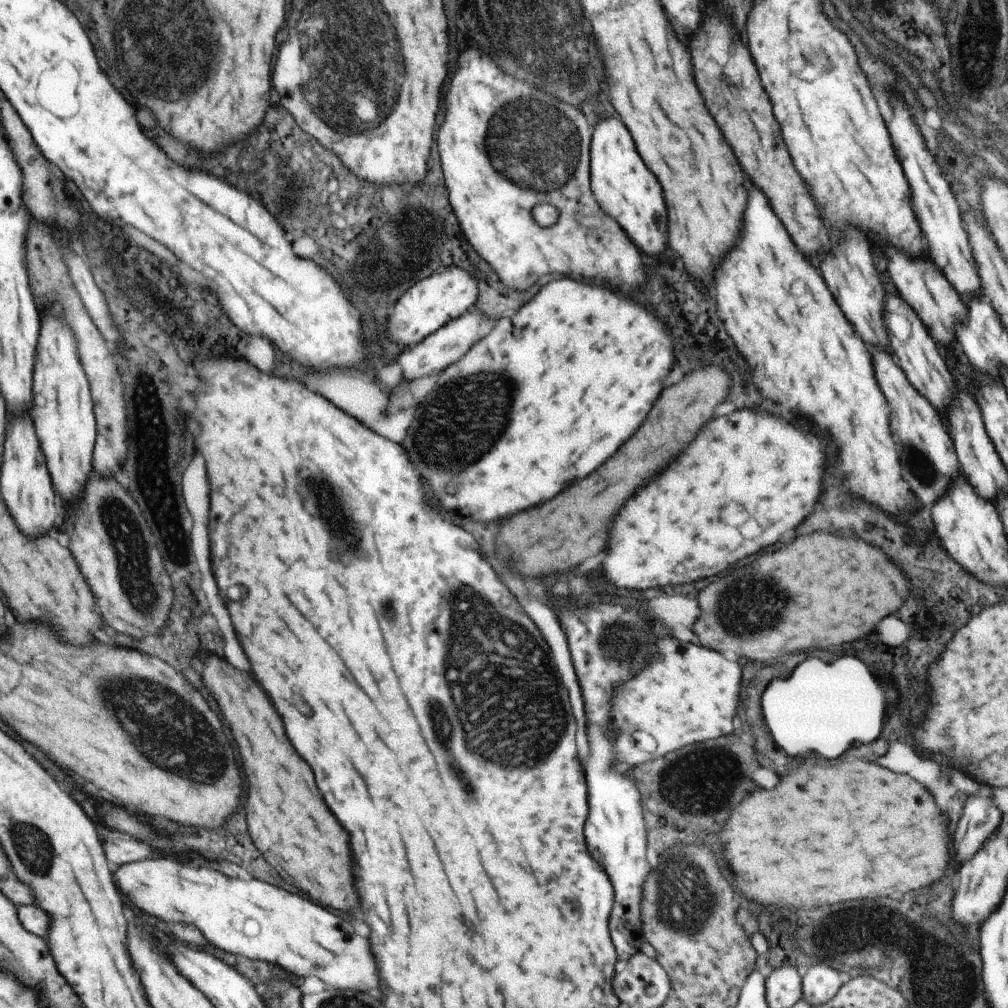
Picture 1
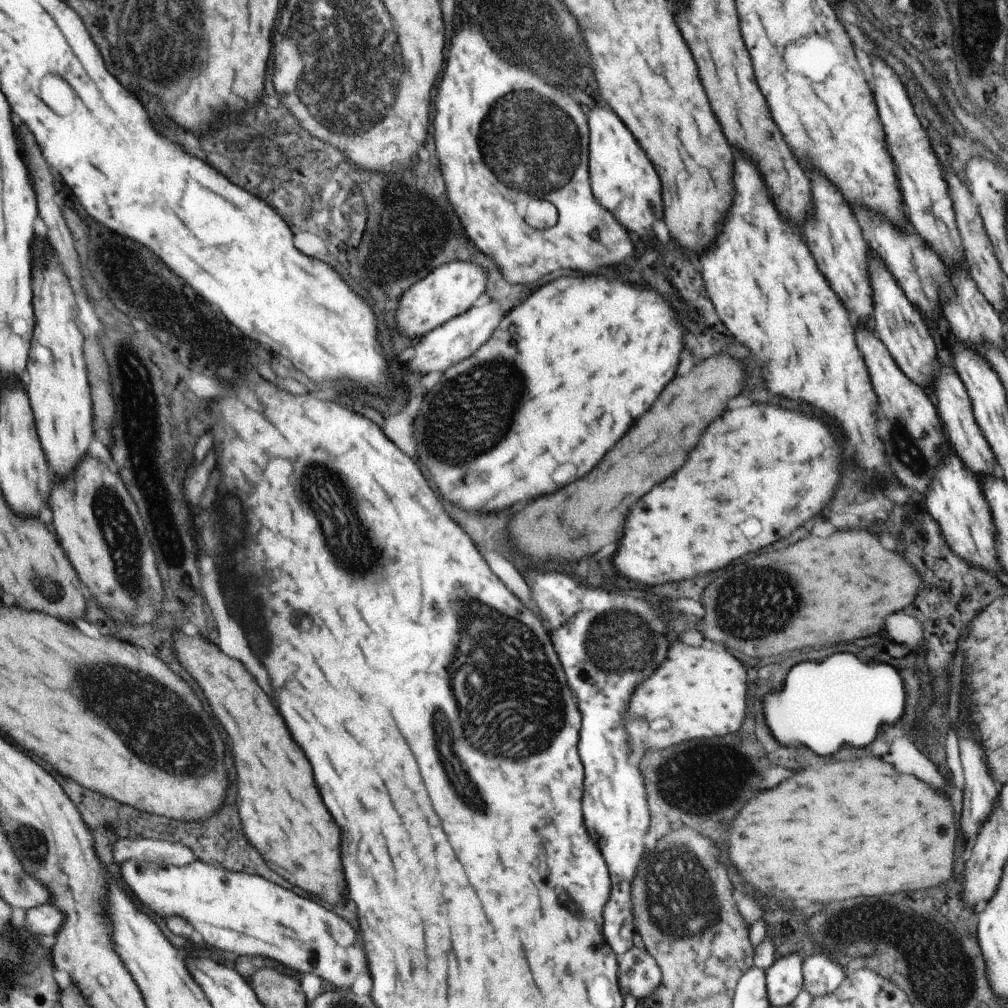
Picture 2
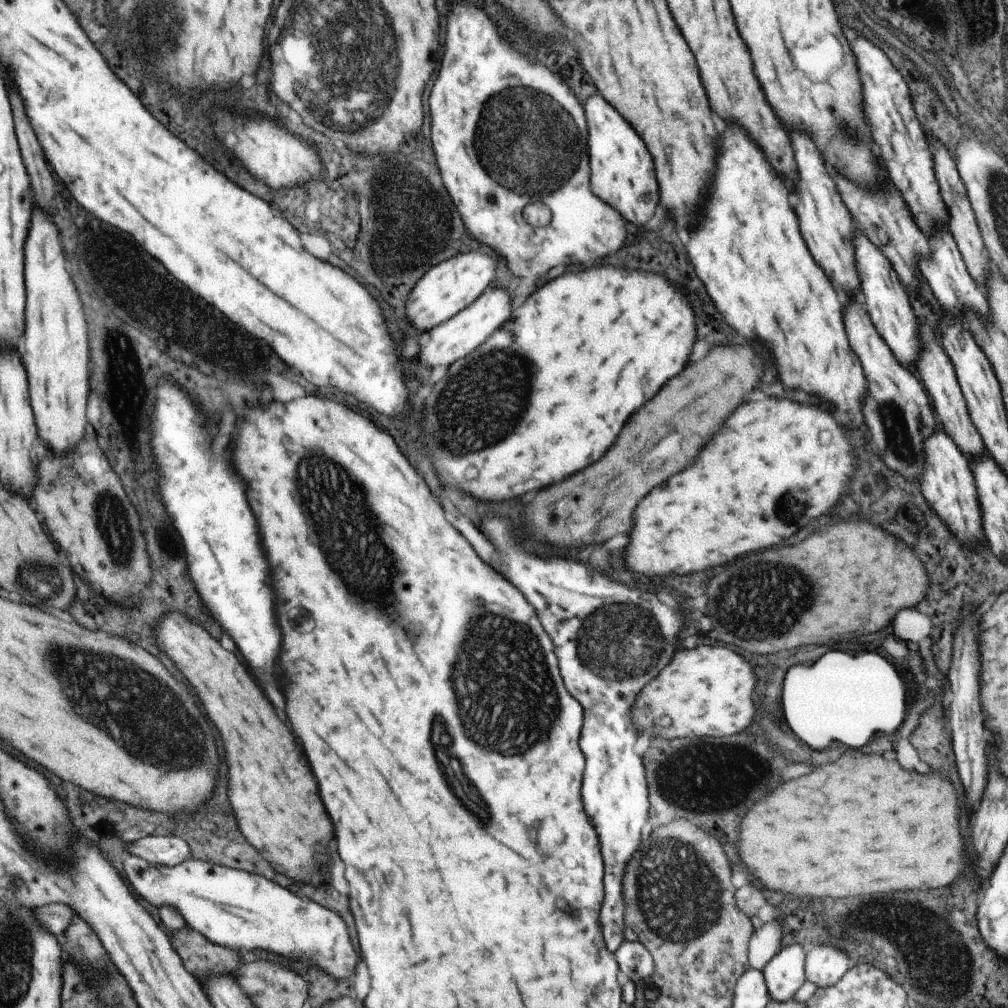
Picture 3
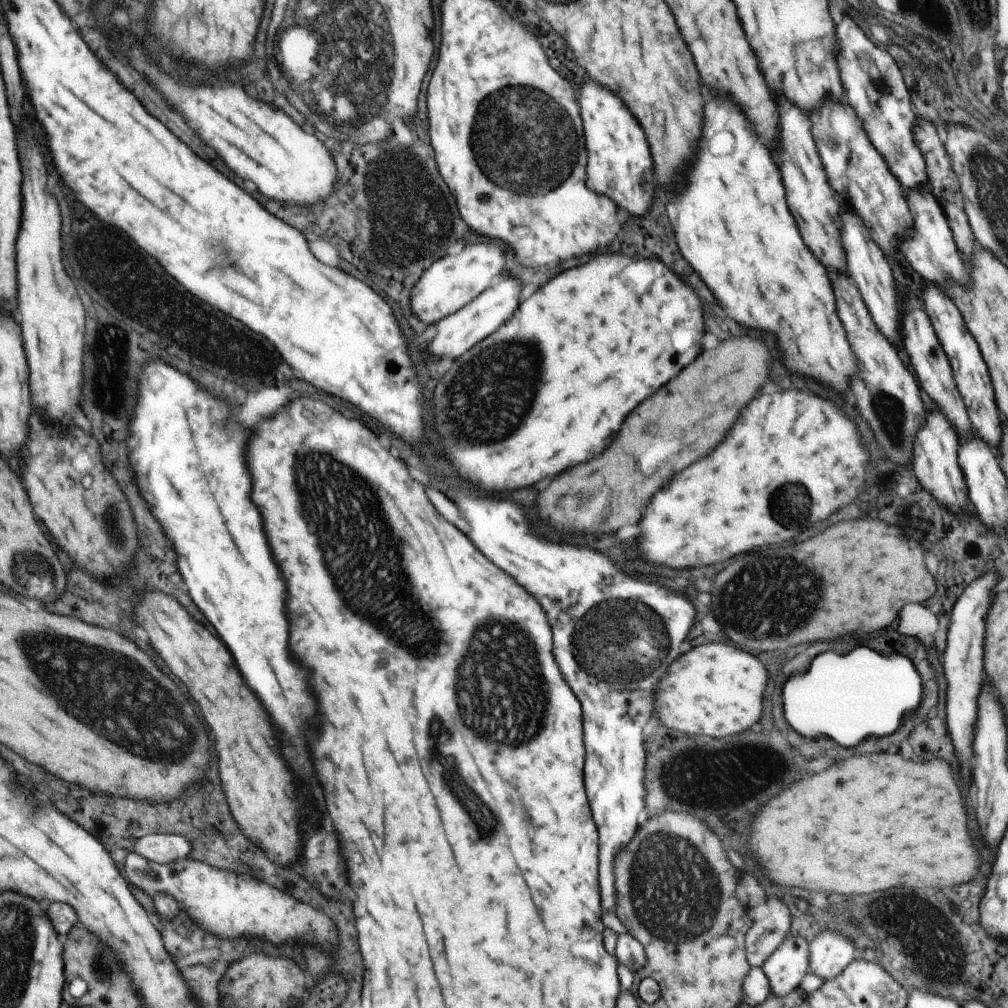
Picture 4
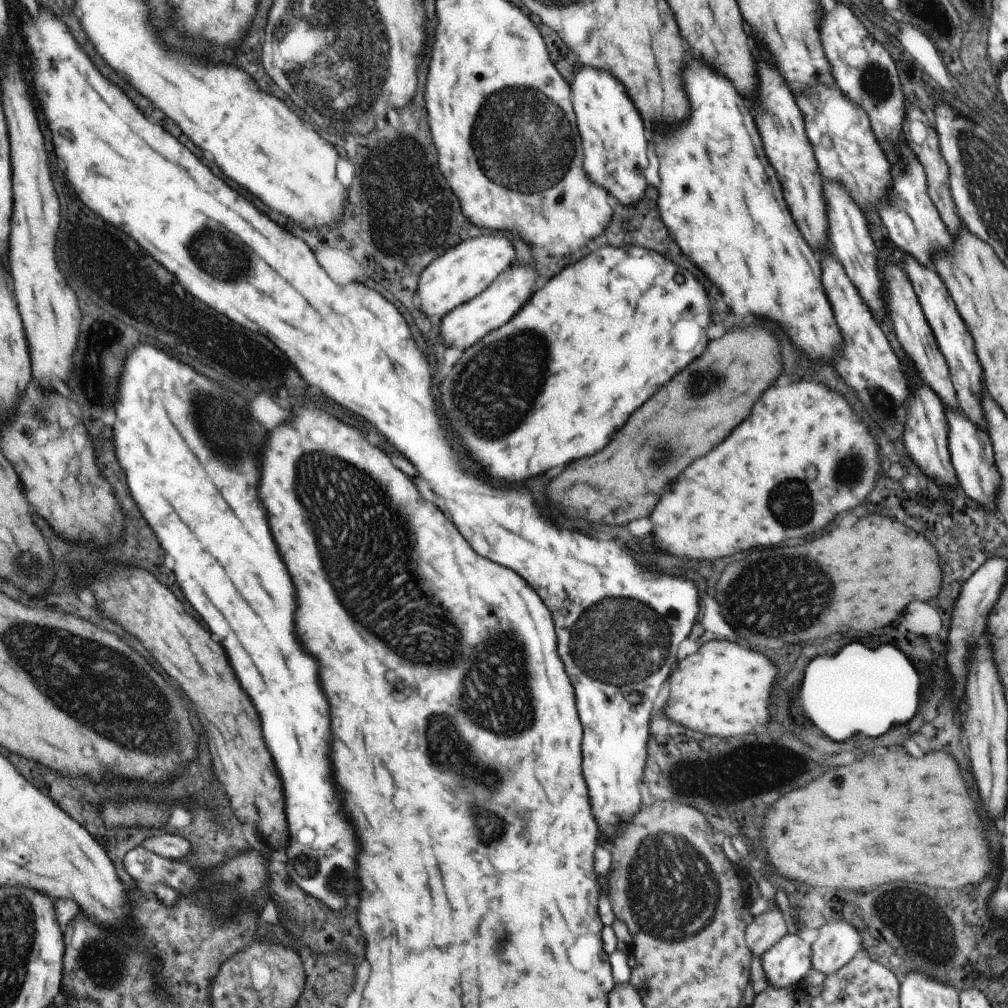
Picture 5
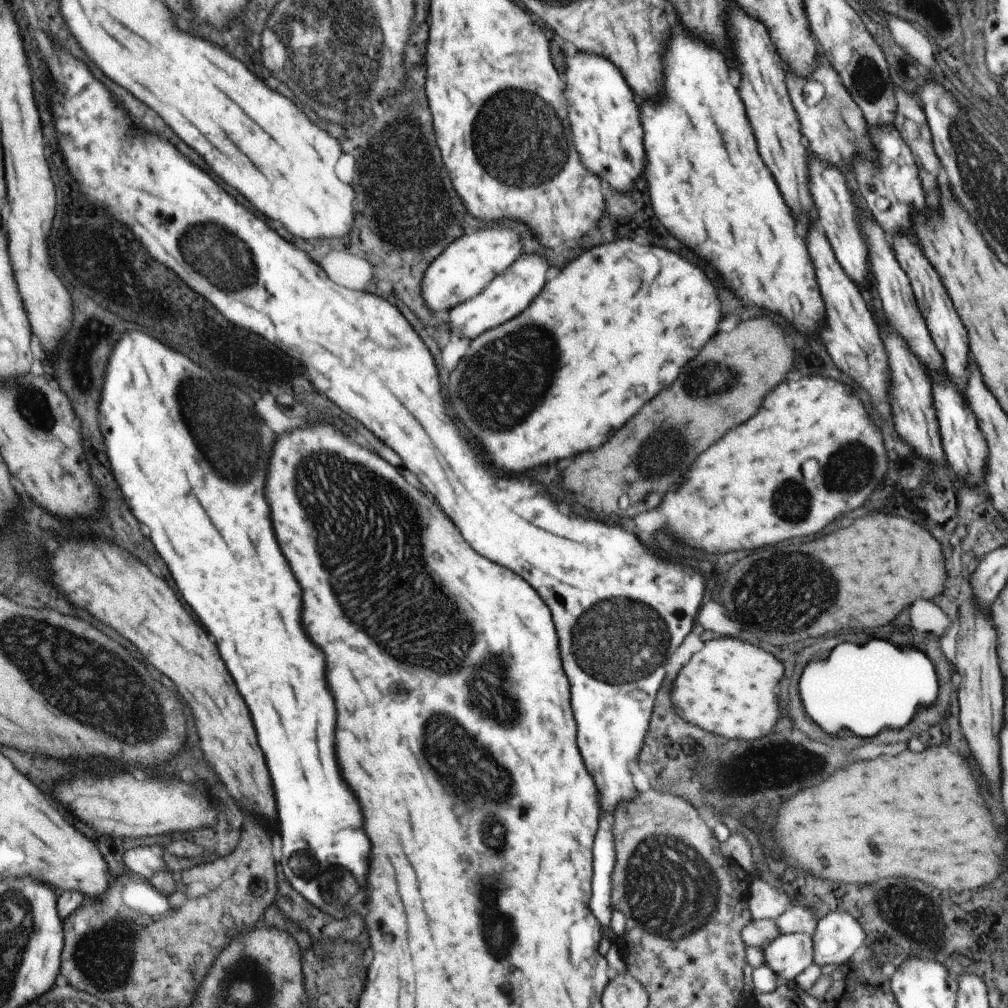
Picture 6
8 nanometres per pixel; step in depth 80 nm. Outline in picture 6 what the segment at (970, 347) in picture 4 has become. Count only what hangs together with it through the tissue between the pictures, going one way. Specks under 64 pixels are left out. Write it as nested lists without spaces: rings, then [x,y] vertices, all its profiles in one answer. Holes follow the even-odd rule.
[[[896,236],[894,238],[894,250],[896,250],[896,258],[900,262],[900,266],[904,268],[904,272],[908,274],[910,278],[910,284],[912,284],[912,290],[914,290],[914,296],[916,296],[916,302],[920,306],[920,312],[926,320],[926,326],[932,334],[932,340],[936,342],[936,348],[938,352],[942,354],[944,362],[946,362],[946,372],[948,372],[948,378],[952,380],[952,386],[962,394],[964,388],[966,388],[966,380],[968,380],[968,360],[970,360],[970,346],[968,346],[968,332],[966,328],[962,326],[960,322],[960,316],[956,314],[954,306],[952,306],[952,300],[946,292],[946,288],[942,286],[940,278],[938,278],[938,272],[932,268],[932,264],[924,258],[922,250],[918,248],[918,244],[914,244],[916,240],[910,240],[910,236]]]

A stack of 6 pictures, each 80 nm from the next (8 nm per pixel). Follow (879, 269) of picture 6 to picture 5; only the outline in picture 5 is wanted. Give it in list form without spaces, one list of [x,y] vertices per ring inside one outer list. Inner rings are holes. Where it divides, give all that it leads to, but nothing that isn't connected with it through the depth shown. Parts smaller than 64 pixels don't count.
[[[888,266],[884,270],[884,282],[886,282],[886,302],[888,302],[888,314],[892,318],[892,324],[894,324],[894,332],[902,344],[902,348],[906,350],[908,358],[914,362],[914,368],[916,372],[922,376],[922,382],[932,388],[935,394],[938,394],[938,398],[942,400],[943,405],[952,408],[952,410],[959,410],[958,400],[956,400],[956,394],[954,394],[954,388],[952,388],[952,382],[950,382],[950,374],[948,374],[948,366],[946,366],[946,360],[942,356],[942,352],[938,350],[938,344],[934,340],[934,334],[924,318],[924,312],[918,304],[918,298],[912,290],[912,284],[908,282],[908,278],[904,276],[904,272],[896,266]]]

